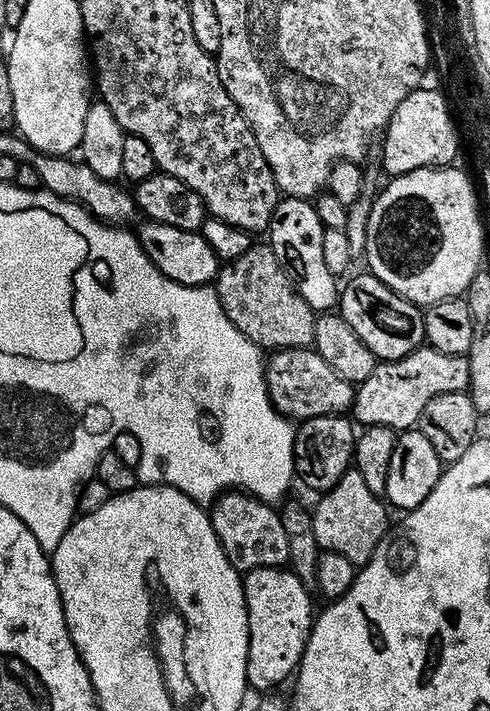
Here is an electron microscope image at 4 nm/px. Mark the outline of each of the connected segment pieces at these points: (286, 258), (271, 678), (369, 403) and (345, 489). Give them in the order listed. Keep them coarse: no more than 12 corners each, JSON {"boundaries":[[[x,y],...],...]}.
{"boundaries":[[[276,203],[266,229],[298,294],[317,314],[341,293],[322,251],[315,203]],[[287,567],[243,573],[246,678],[268,694],[295,677],[314,619]],[[421,346],[356,388],[360,426],[408,430],[438,394],[467,392],[467,356]],[[355,466],[311,509],[314,538],[354,565],[389,535],[390,508]]]}

